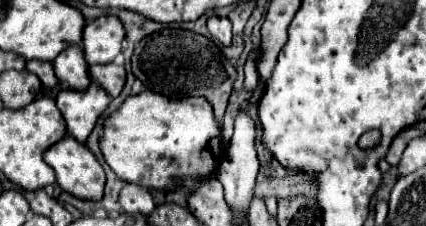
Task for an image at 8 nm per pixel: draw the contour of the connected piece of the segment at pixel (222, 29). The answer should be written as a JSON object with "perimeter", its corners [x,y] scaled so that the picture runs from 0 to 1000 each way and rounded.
{"perimeter":[[[495,71],[486,88],[486,124],[500,168],[509,168],[523,204],[542,195],[542,97],[533,71]]]}

